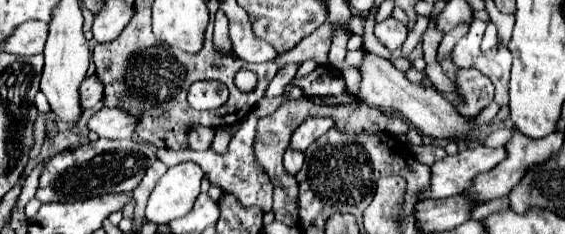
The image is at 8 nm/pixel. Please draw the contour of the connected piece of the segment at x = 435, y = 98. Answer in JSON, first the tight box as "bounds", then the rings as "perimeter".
{"bounds":[358,53,500,139],"perimeter":[[[374,53],[364,55],[364,61],[360,65],[360,73],[362,73],[362,85],[360,85],[358,99],[362,99],[364,103],[370,103],[372,107],[394,109],[402,117],[410,119],[410,123],[420,133],[424,133],[424,135],[428,135],[432,139],[452,139],[454,135],[466,133],[474,125],[490,123],[492,117],[500,109],[500,105],[496,101],[492,101],[476,119],[466,119],[458,111],[454,111],[452,103],[446,101],[434,87],[422,87],[422,85],[416,85],[416,83],[410,83],[400,69],[396,69],[388,59],[382,59],[382,57],[374,55]]]}

